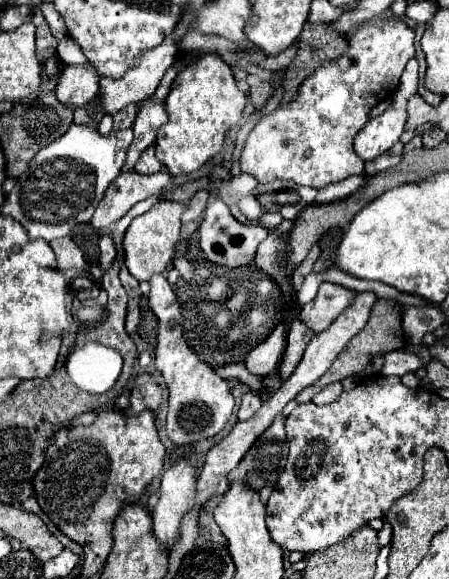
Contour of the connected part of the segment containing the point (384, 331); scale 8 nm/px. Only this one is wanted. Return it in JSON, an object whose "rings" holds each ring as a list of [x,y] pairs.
{"rings":[[[377,300],[373,310],[371,310],[371,316],[369,316],[369,322],[367,326],[355,336],[351,338],[351,342],[343,348],[343,352],[339,354],[339,358],[331,364],[331,370],[327,370],[327,374],[323,374],[323,378],[319,378],[315,384],[307,386],[299,396],[297,396],[297,402],[299,404],[307,404],[313,400],[315,394],[319,394],[327,384],[333,384],[333,382],[341,382],[343,378],[347,376],[359,376],[363,374],[367,362],[371,362],[373,356],[377,354],[387,354],[391,350],[396,350],[404,347],[405,339],[403,338],[403,330],[401,330],[401,318],[399,318],[399,304],[393,302],[393,300]]]}

